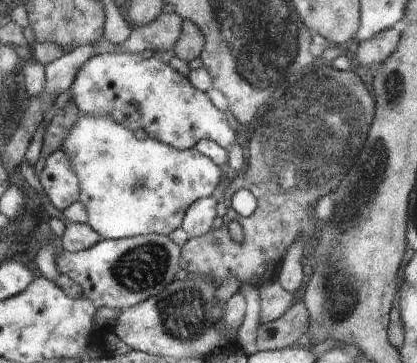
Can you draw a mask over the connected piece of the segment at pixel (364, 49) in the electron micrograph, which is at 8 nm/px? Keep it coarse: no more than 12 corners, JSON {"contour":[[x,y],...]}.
{"contour":[[390,27],[358,42],[363,67],[384,63],[401,32]]}

